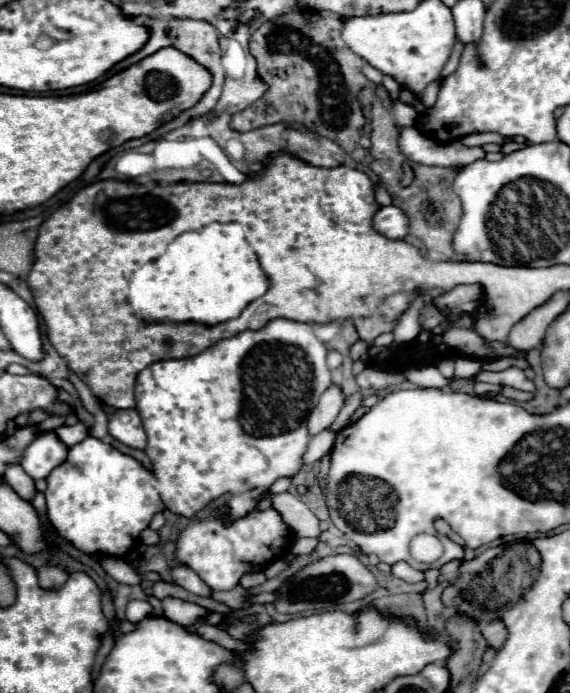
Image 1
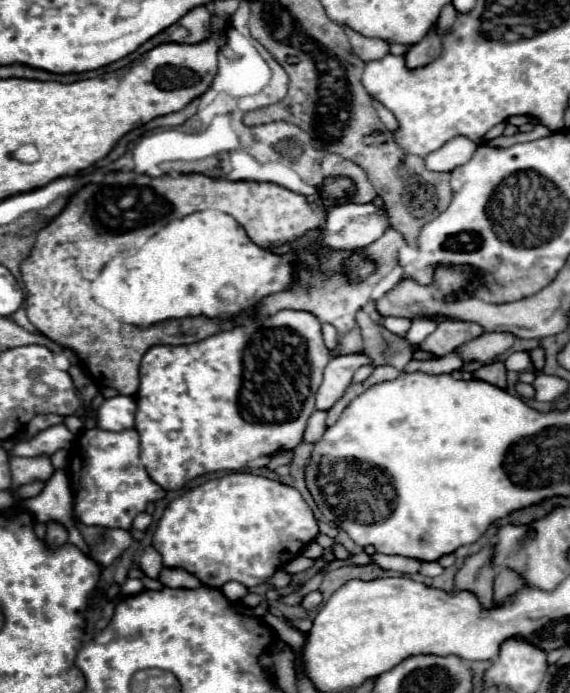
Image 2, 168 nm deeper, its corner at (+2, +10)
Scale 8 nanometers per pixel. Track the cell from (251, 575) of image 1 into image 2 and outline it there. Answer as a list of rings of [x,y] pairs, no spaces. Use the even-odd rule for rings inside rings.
[[[278,571],[270,581],[268,581],[272,587],[276,587],[276,589],[282,589],[282,587],[288,587],[290,583],[292,583],[292,575],[290,573],[286,573],[286,571]]]

